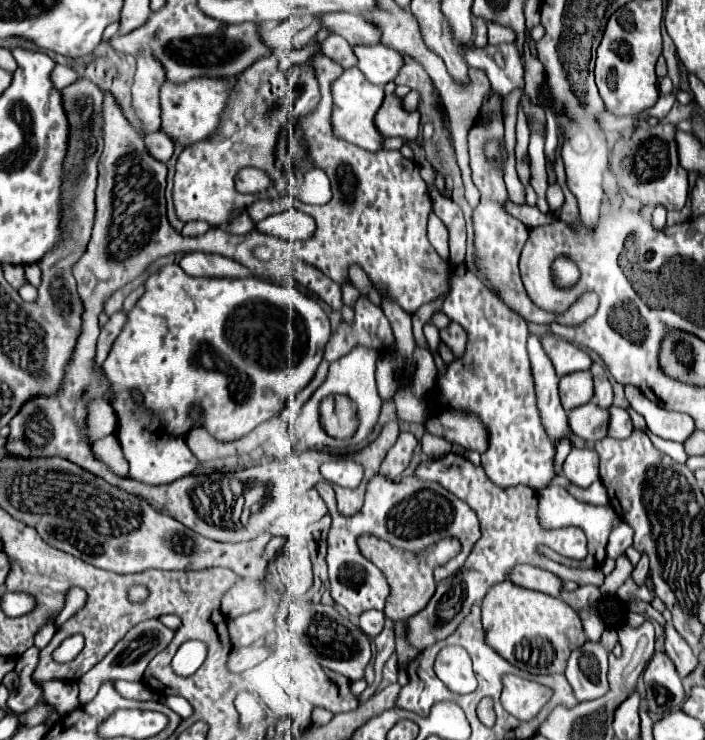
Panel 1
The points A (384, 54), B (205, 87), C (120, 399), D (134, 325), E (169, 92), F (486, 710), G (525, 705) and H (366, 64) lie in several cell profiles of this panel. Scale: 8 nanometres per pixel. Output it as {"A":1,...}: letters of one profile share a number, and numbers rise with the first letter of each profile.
{"A":1,"B":2,"C":3,"D":3,"E":2,"F":4,"G":5,"H":1}

